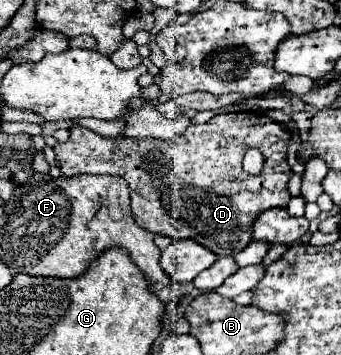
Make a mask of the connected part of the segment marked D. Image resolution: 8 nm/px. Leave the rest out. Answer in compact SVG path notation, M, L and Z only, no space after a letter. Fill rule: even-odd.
M259 111L221 113L203 125L193 125L193 163L191 157L187 157L187 163L183 163L179 171L171 169L171 151L165 141L133 139L125 135L105 139L85 127L73 127L69 141L57 143L53 151L67 179L85 173L123 177L131 191L131 213L139 227L151 233L163 233L173 241L191 237L215 255L233 257L249 245L253 217L261 209L287 207L289 203L289 135L291 133L285 131L281 123ZM249 147L261 147L265 157L259 175L249 175L241 167ZM195 155L199 155L199 159L195 159ZM203 155L211 157L203 159Z

